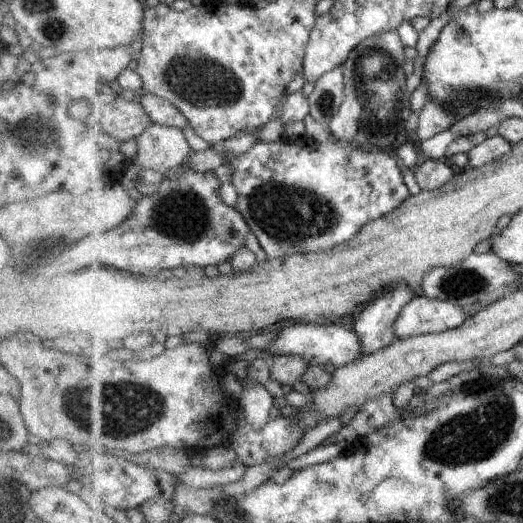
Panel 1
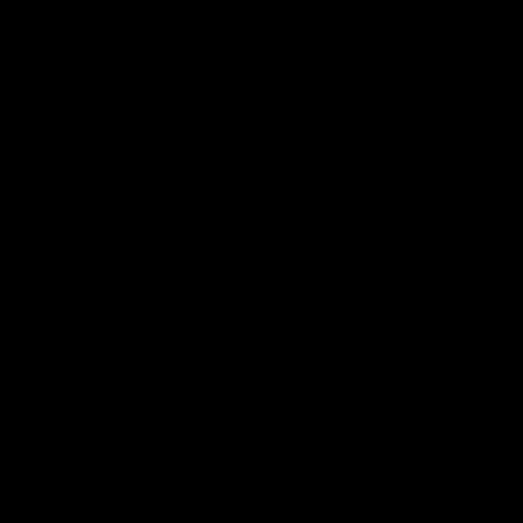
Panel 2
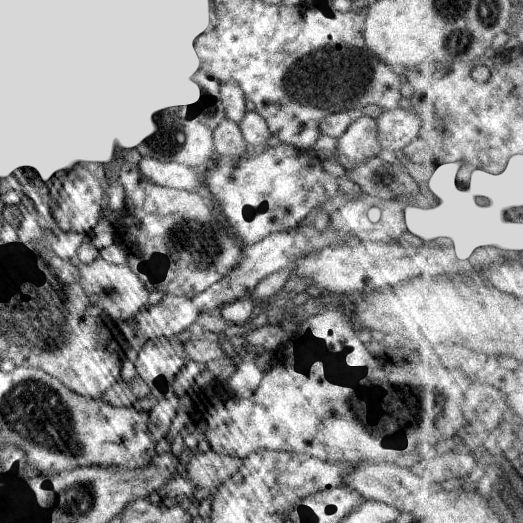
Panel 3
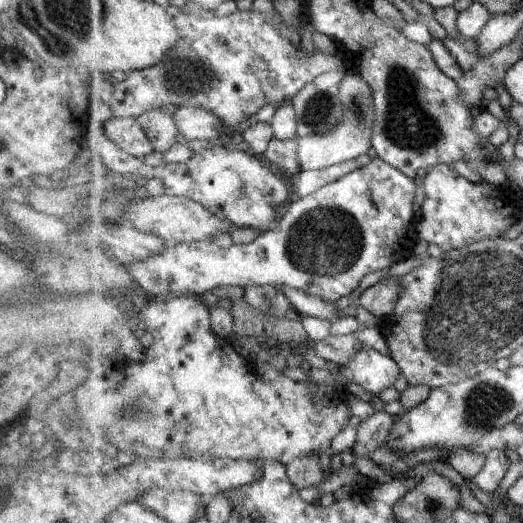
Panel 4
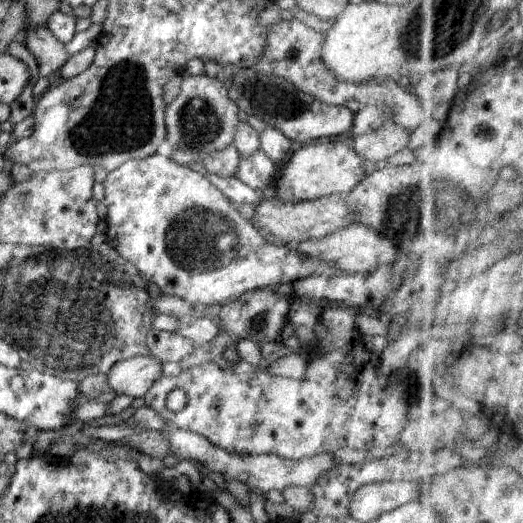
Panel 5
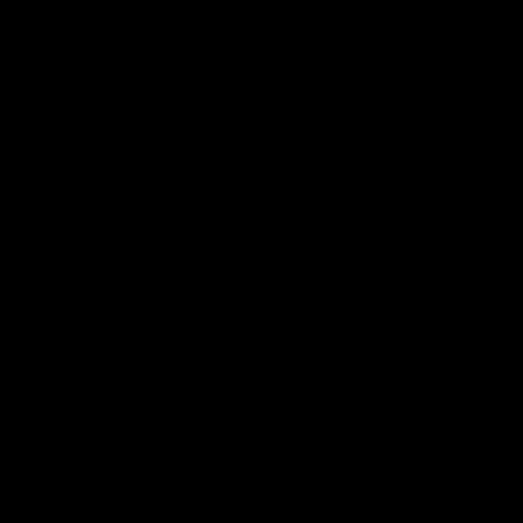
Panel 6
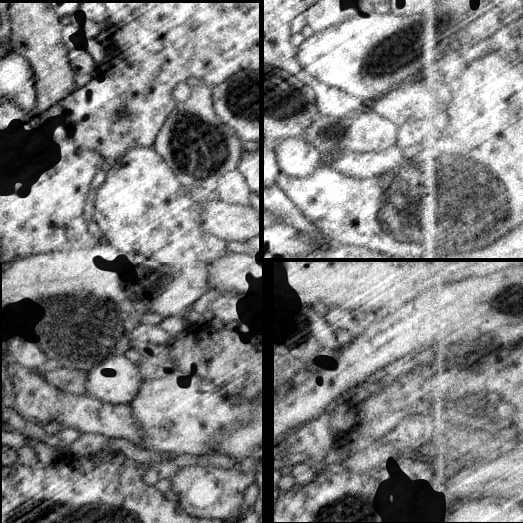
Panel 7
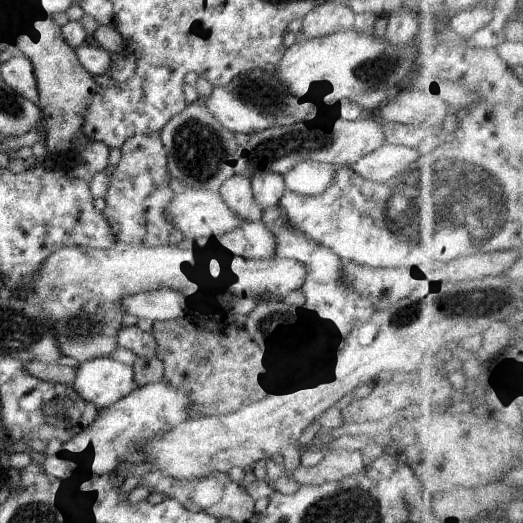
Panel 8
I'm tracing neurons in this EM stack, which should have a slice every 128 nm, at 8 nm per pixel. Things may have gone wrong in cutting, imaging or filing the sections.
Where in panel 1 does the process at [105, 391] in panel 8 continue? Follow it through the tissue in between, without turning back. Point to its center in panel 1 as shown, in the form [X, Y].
[318, 345]

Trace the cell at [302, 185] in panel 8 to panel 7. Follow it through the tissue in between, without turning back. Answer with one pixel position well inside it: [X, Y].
[297, 158]

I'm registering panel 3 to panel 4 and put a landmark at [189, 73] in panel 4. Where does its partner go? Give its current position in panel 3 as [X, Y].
[333, 73]

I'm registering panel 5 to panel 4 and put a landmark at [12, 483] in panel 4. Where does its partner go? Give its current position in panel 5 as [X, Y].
[510, 483]

